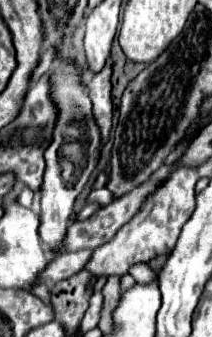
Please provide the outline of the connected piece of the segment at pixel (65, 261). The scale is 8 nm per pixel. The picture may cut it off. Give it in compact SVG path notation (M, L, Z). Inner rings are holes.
M76 251L76 253L60 255L58 259L50 261L46 265L46 269L38 275L38 283L46 283L46 281L54 281L56 283L56 281L72 277L74 273L84 269L86 261L90 259L90 253L92 251Z

